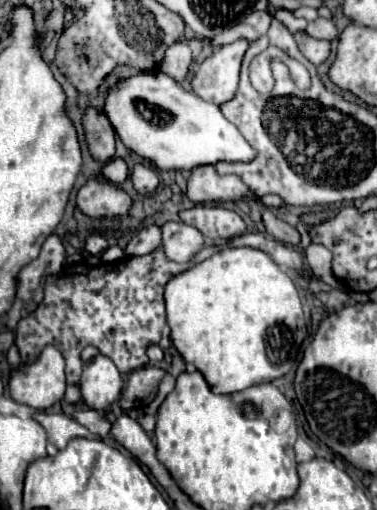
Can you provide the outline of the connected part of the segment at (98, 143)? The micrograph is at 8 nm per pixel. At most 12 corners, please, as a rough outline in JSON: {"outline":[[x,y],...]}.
{"outline":[[89,108],[83,129],[94,160],[115,156],[115,131],[105,114]]}

